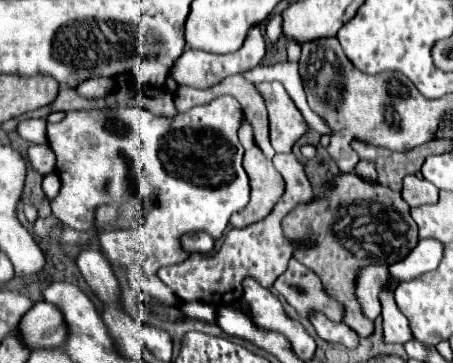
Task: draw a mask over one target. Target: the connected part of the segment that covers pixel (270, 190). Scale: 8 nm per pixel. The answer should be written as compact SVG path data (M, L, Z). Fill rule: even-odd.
M246 118L242 120L242 128L238 130L238 138L246 150L244 168L250 178L252 196L250 196L250 204L242 212L236 212L230 218L230 222L234 228L246 228L254 222L264 220L270 214L270 210L284 192L284 180L280 172L274 168L272 160L266 158L262 150L256 146L250 122Z

